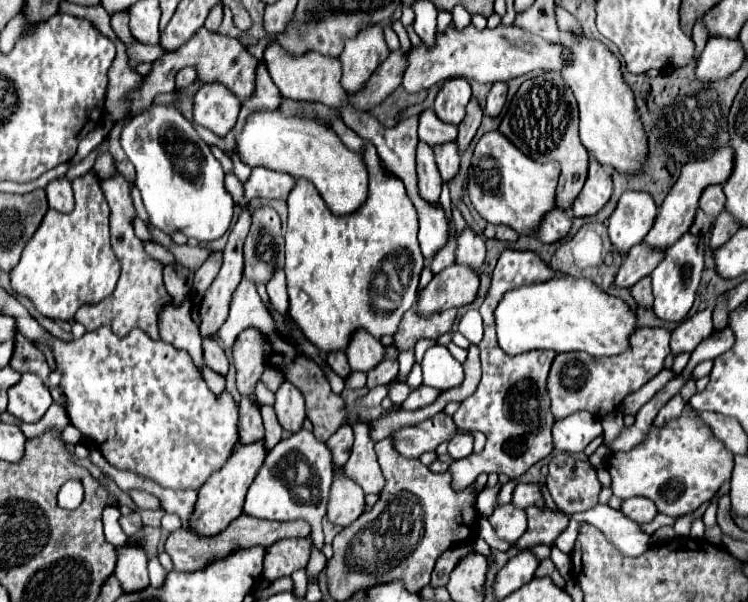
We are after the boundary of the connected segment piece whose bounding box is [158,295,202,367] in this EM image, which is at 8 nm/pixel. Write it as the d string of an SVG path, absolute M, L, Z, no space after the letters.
M190 295L180 305L176 305L174 301L166 303L158 313L160 339L188 351L196 367L200 367L202 365L202 335L198 331L198 325L190 317L190 309L192 309Z

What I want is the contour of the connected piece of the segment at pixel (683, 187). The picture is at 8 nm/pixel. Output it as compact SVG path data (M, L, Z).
M724 147L724 151L718 151L716 155L704 159L702 163L686 163L682 167L678 181L674 183L674 187L670 189L662 207L658 209L656 221L642 243L646 243L652 249L660 249L660 251L668 249L672 243L676 243L676 239L680 239L680 235L684 235L684 231L690 229L696 209L698 209L698 199L700 199L704 187L708 187L712 183L724 183L724 179L730 173L732 173L732 149L730 147Z

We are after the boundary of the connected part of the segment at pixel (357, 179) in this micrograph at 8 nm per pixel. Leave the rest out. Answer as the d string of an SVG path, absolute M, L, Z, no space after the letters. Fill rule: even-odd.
M278 109L252 113L236 139L236 149L250 167L274 167L276 171L286 171L294 177L312 181L334 215L356 211L368 195L368 171L362 155L346 149L332 129L326 129L314 119L286 117Z

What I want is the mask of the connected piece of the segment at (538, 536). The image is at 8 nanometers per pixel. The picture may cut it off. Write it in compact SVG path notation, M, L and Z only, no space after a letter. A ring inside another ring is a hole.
M530 505L526 507L526 515L528 515L528 529L526 533L516 541L516 547L520 551L530 549L534 545L554 545L556 537L568 527L570 517L560 511L560 509L550 509L550 507L536 507Z

